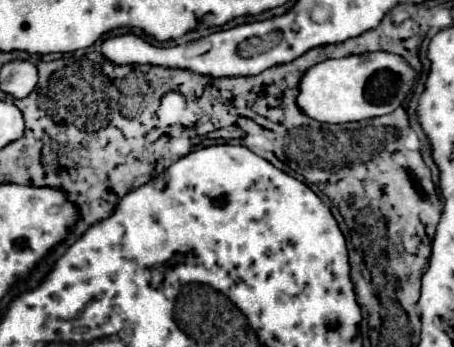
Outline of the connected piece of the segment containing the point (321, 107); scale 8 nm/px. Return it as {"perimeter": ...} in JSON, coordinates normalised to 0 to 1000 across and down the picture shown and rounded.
{"perimeter":[[[846,144],[740,173],[714,173],[687,190],[665,219],[656,305],[665,311],[670,329],[678,329],[700,352],[722,357],[789,352],[868,323],[907,265],[912,236],[916,236],[916,202],[885,161]]]}

